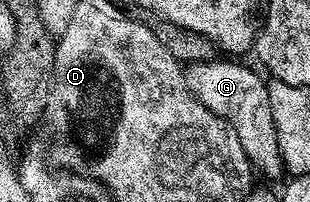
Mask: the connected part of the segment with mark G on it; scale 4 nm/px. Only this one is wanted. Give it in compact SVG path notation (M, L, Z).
M208 60L190 63L183 71L183 82L186 84L188 92L198 102L205 104L205 108L209 108L209 112L213 112L221 120L225 120L229 124L229 128L233 128L233 132L237 132L237 140L241 140L241 148L245 148L245 156L258 173L260 170L267 178L281 177L280 179L282 179L285 174L285 167L277 140L277 128L273 124L273 108L269 104L269 92L264 75L258 69L255 71L250 70L247 66L242 66L239 63L242 61L239 60L219 61Z

